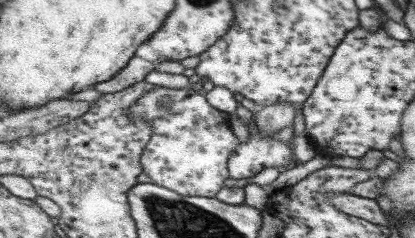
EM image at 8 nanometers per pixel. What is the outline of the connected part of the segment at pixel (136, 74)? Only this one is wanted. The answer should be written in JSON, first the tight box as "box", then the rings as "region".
{"box":[93,57,157,95],"region":[[[133,57],[113,80],[97,83],[93,88],[100,92],[101,95],[105,93],[117,93],[125,90],[133,85],[142,83],[145,81],[145,77],[151,73],[151,71],[157,70],[157,62],[146,61],[141,57]]]}

